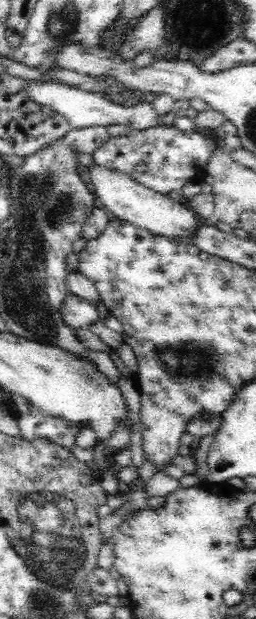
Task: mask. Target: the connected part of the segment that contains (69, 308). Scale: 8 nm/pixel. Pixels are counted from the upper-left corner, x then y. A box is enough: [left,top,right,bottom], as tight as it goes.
[58,293,98,331]

